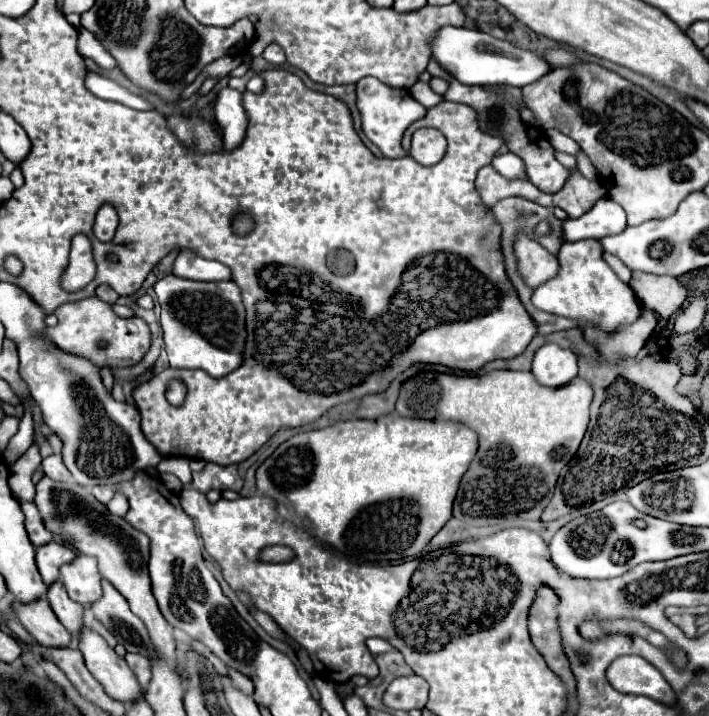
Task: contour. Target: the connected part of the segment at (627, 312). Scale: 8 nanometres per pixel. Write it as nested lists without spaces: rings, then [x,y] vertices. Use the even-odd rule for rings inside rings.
[[[597,240],[565,242],[559,252],[559,274],[541,284],[533,294],[533,304],[545,312],[575,318],[579,326],[595,324],[605,332],[615,332],[623,324],[631,324],[639,318],[641,306],[633,290],[617,278],[617,274],[603,260],[603,248]]]

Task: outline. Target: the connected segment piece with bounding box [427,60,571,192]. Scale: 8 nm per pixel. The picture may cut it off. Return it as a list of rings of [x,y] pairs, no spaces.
[[[429,60],[427,72],[431,76],[439,76],[443,80],[449,82],[449,90],[445,92],[445,100],[451,102],[461,102],[461,104],[469,104],[477,116],[479,116],[479,126],[481,130],[489,132],[489,134],[497,134],[505,140],[507,148],[511,152],[515,152],[517,156],[523,158],[525,162],[525,170],[529,180],[543,192],[559,192],[563,188],[563,184],[567,182],[567,178],[571,176],[571,170],[565,168],[557,158],[555,158],[555,148],[551,146],[551,142],[547,140],[545,132],[533,126],[527,126],[520,118],[519,110],[515,104],[511,104],[503,94],[497,94],[493,90],[481,88],[481,86],[465,86],[459,84],[459,80],[455,80],[449,72],[443,72],[443,68],[439,68],[439,64],[435,64],[435,60]]]

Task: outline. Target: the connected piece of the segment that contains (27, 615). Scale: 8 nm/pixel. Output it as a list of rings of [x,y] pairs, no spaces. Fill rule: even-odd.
[[[47,598],[17,606],[17,618],[45,648],[67,648],[71,644],[71,634],[63,628],[63,624],[59,624]]]

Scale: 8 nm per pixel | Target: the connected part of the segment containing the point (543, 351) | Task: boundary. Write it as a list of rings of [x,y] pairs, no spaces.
[[[545,344],[537,350],[533,360],[533,374],[539,384],[563,386],[577,376],[577,358],[571,350],[561,350],[557,344]]]

